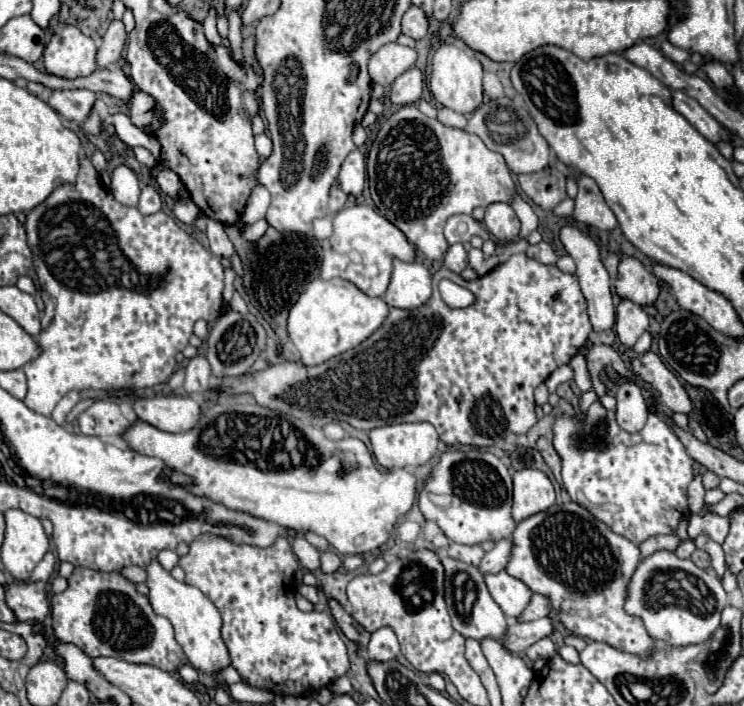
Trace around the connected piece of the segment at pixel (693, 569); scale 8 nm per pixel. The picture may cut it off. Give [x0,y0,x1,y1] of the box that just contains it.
[625,553,727,647]

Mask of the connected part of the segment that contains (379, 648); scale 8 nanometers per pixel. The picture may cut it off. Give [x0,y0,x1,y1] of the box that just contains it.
[365,627,399,661]

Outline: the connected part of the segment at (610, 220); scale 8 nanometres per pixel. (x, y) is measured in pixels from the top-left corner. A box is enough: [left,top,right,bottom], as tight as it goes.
[573,175,617,231]

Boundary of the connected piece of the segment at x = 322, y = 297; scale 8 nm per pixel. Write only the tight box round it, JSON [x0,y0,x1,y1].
[287,279,389,365]

